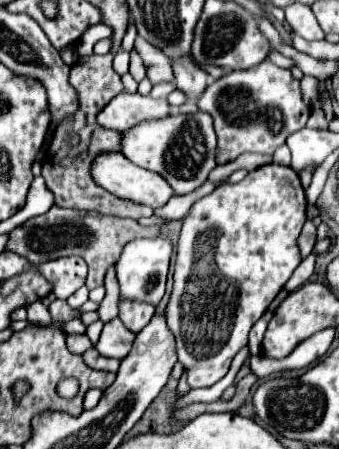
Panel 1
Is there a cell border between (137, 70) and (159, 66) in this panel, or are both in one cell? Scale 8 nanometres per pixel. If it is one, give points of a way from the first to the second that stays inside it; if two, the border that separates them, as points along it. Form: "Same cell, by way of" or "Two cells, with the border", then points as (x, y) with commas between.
Two cells, with the border (134, 49), (137, 51), (137, 54), (141, 56), (143, 62), (145, 63), (147, 77)

